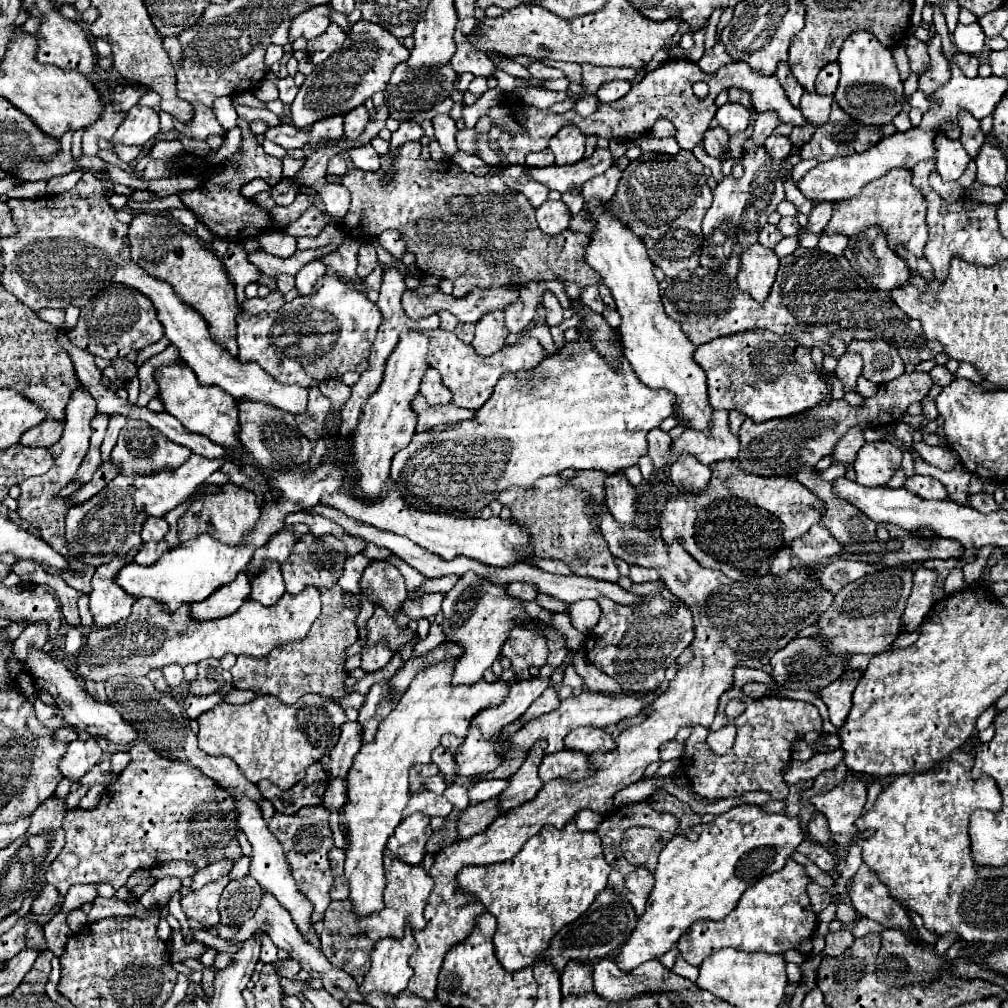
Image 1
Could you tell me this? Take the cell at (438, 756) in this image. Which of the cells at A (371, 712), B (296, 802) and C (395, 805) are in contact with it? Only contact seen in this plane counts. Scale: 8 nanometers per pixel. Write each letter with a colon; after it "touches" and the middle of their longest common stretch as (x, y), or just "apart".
A: apart
B: apart
C: touches (432, 751)

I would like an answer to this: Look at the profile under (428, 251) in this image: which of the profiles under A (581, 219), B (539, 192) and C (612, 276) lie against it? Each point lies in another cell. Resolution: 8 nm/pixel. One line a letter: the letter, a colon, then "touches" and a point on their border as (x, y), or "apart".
A: touches (579, 231)
B: touches (527, 199)
C: touches (588, 263)

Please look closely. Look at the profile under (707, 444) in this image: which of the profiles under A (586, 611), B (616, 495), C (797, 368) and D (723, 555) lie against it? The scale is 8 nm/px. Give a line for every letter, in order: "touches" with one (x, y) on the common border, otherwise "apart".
A: apart
B: apart
C: touches (721, 408)
D: touches (723, 459)

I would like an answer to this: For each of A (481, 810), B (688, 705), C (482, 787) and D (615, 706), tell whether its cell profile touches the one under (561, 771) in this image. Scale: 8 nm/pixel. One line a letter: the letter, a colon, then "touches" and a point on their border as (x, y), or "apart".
A: apart
B: touches (577, 778)
C: apart
D: touches (554, 753)

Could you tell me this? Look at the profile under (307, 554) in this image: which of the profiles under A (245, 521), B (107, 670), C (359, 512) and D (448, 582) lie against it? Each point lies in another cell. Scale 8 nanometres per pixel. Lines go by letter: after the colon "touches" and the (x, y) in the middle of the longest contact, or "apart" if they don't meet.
A: apart
B: touches (303, 589)
C: apart
D: apart

